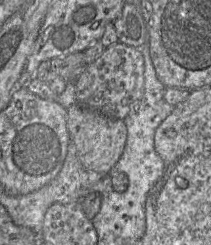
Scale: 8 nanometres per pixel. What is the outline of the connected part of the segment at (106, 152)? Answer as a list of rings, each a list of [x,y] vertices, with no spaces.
[[[74,103],[67,108],[67,129],[82,165],[99,175],[110,175],[125,146],[127,131],[124,121]]]

